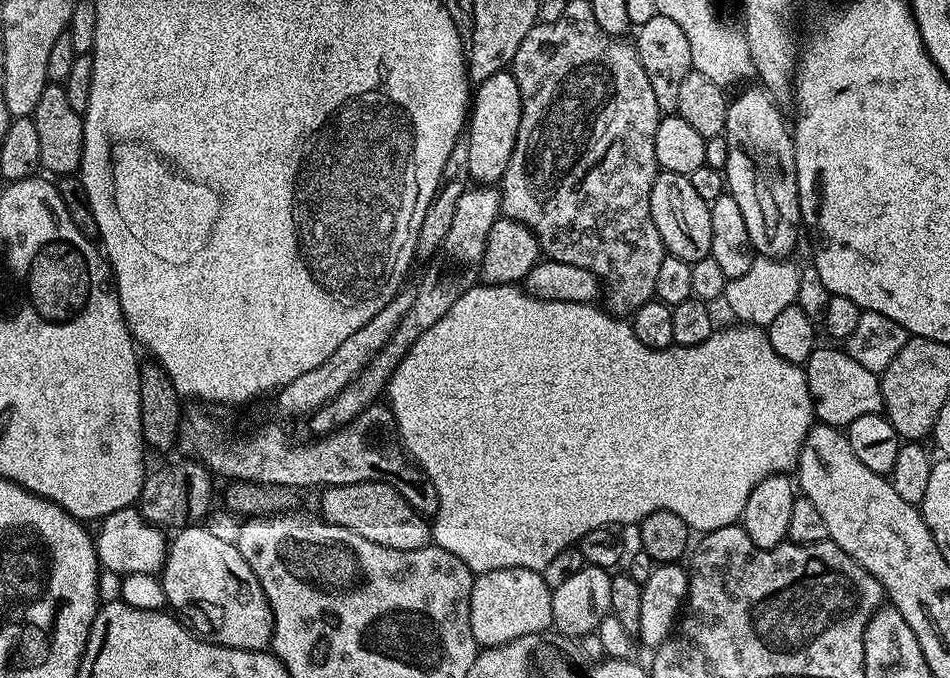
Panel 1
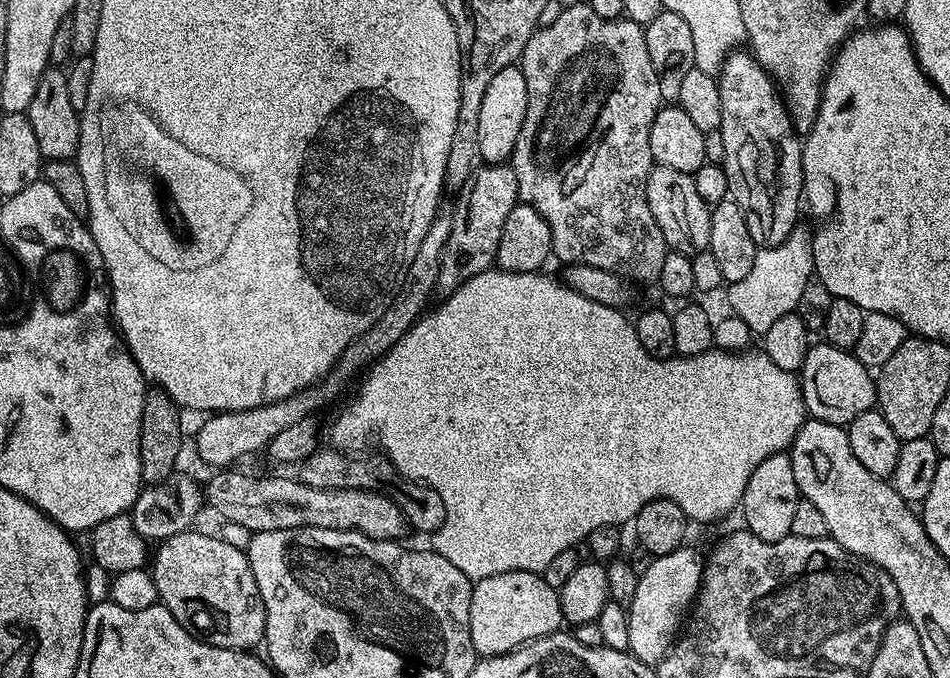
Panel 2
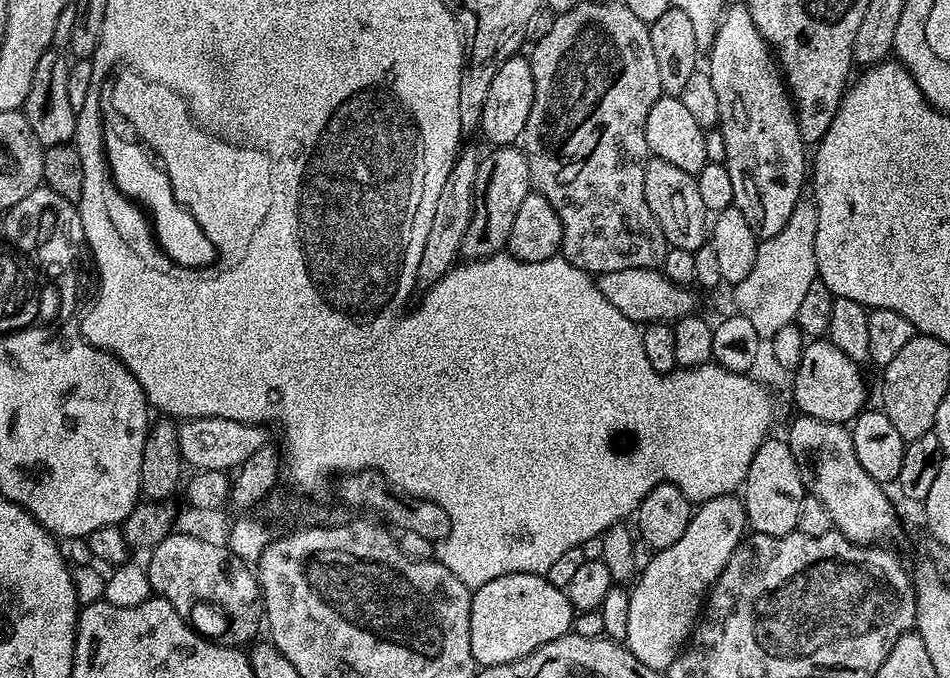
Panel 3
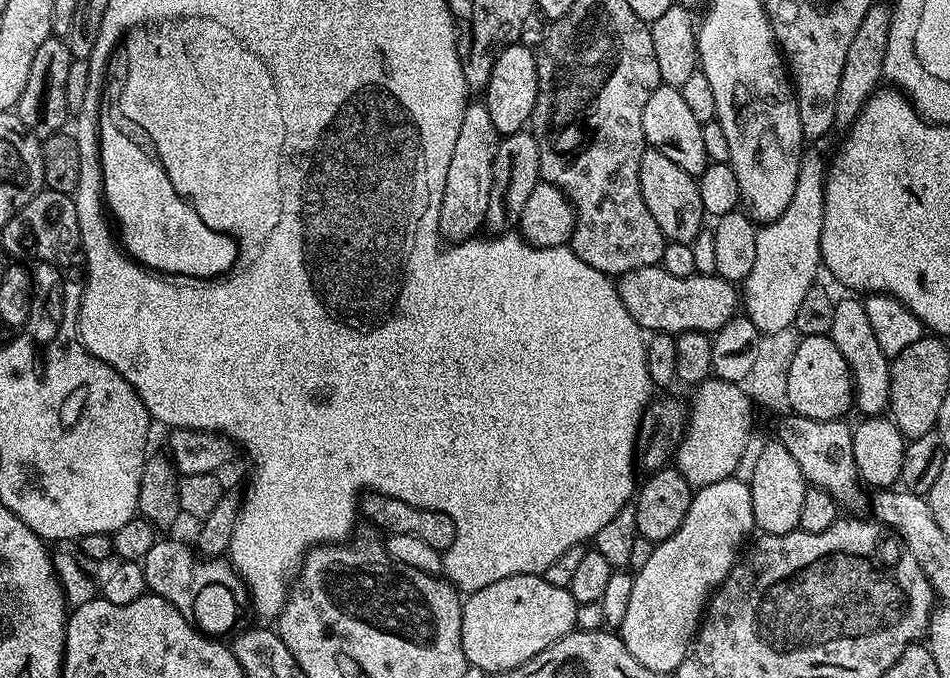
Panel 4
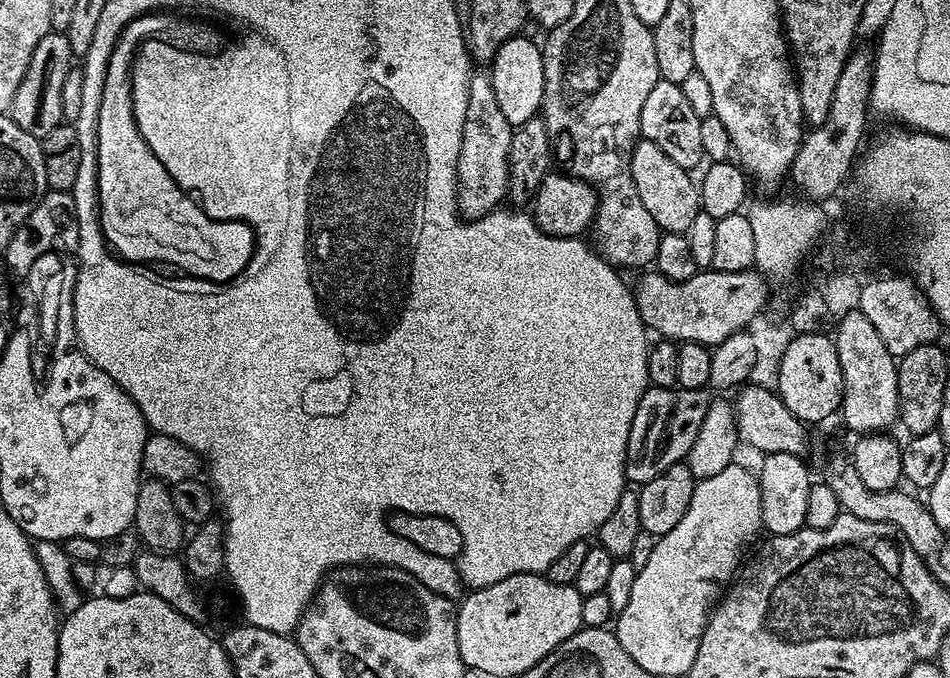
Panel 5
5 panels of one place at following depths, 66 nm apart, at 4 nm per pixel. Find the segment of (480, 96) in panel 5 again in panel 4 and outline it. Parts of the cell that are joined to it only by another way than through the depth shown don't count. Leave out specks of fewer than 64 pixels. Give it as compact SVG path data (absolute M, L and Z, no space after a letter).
M482 102L469 103L462 114L462 127L458 130L458 139L454 141L454 154L450 154L450 170L446 170L446 190L442 194L440 207L440 234L445 241L459 242L475 237L476 232L485 227L487 206L493 187L493 168L496 151L502 137L497 132L494 122L490 122L490 110Z

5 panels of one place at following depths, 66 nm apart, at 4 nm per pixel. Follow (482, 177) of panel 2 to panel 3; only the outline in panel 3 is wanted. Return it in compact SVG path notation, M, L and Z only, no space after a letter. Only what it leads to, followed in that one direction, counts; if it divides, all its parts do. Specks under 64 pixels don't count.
M503 145L491 149L490 176L484 190L482 206L478 208L463 236L459 255L466 260L482 260L501 253L506 247L509 234L512 232L514 217L522 202L530 195L531 180L529 163L523 151L513 145Z

